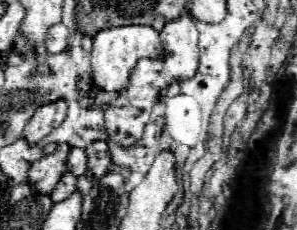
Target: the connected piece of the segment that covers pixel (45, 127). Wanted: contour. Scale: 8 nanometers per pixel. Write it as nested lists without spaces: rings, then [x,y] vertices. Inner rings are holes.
[[[63,98],[51,104],[39,106],[25,126],[27,140],[39,142],[41,138],[45,138],[53,128],[57,128],[65,120],[65,114],[67,114],[67,102]]]

